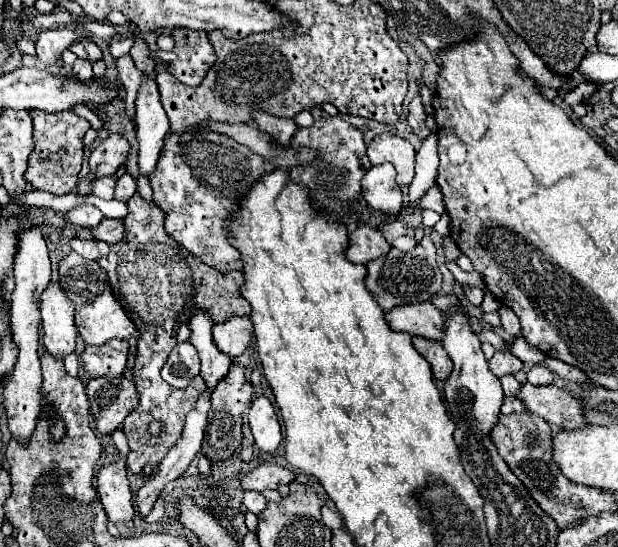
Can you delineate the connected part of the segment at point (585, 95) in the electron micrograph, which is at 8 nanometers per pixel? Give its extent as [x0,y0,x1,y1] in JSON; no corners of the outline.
[564,82,599,107]

